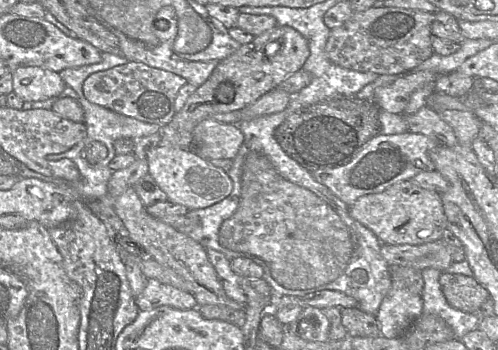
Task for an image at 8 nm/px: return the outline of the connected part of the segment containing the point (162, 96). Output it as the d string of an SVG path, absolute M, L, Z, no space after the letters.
M129 61L89 75L83 83L83 95L90 102L116 113L164 126L175 115L176 96L186 83L184 77L175 73Z

